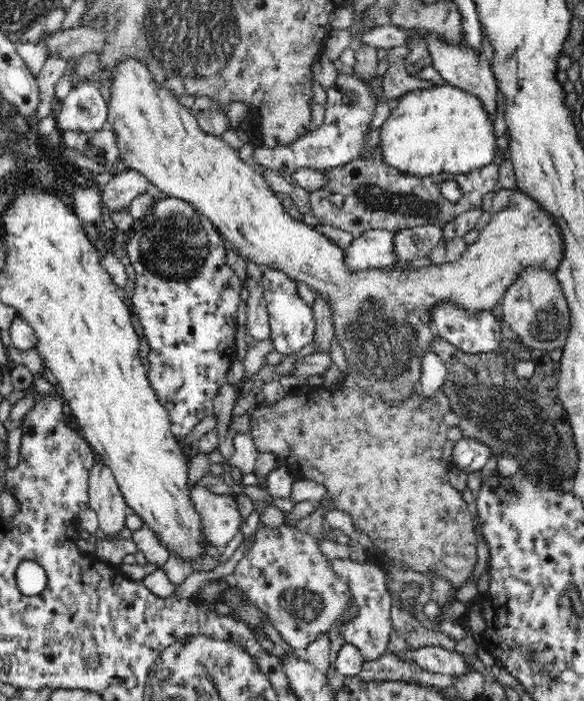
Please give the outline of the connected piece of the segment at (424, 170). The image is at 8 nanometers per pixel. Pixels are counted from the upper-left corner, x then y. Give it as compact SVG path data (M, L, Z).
M450 84L404 94L380 129L381 158L401 174L416 178L441 172L466 174L494 163L497 155L492 116L476 95Z

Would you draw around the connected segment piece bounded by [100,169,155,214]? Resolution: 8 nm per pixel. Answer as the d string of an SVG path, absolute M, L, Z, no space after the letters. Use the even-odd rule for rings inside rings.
M134 169L119 172L100 188L103 204L110 214L128 209L136 196L144 196L152 192L155 191L149 180Z

